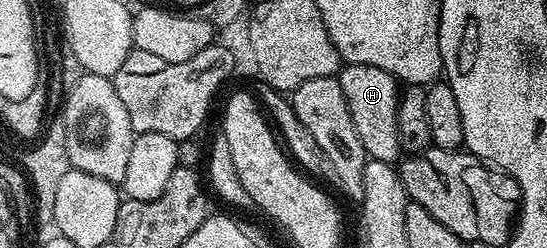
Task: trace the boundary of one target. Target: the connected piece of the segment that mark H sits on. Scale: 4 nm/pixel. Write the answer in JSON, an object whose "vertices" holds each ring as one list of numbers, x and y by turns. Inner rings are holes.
{"vertices":[[346,63,339,70,336,78,340,81,340,89,344,89,344,97,352,113,352,125,356,125,360,145,364,145,367,156,376,161,397,164,403,154,396,121,400,98,399,80,393,75,384,73,384,69,376,69,376,65,356,65,355,63]]}

